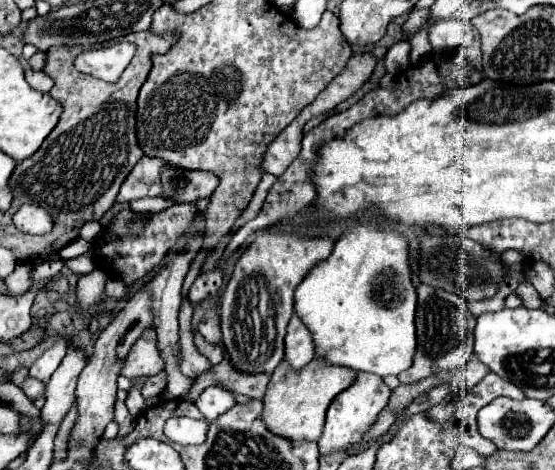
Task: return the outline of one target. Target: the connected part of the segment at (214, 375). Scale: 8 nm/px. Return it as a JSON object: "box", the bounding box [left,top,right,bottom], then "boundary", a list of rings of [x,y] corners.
{"box":[185,343,269,401],"boundary":[[[219,343],[219,345],[223,349],[223,353],[225,353],[223,361],[213,365],[205,373],[201,373],[195,379],[195,383],[189,389],[185,399],[197,401],[201,391],[205,387],[209,387],[209,385],[223,385],[229,391],[235,391],[235,393],[241,393],[241,395],[247,395],[247,397],[253,397],[253,399],[263,399],[267,383],[269,383],[269,375],[249,375],[249,373],[243,373],[243,371],[235,369],[231,359],[227,357],[227,349],[223,347],[223,343]]]}

